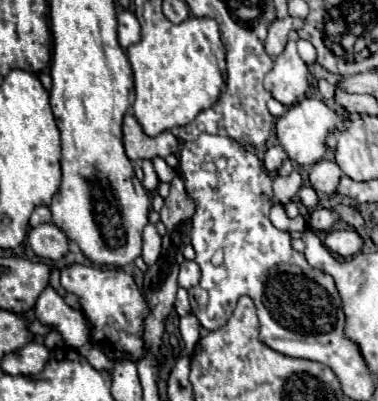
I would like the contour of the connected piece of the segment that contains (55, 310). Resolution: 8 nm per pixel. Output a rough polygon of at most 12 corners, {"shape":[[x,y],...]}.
{"shape":[[54,287],[42,291],[34,311],[54,325],[70,347],[90,341],[84,313],[68,307]]}

